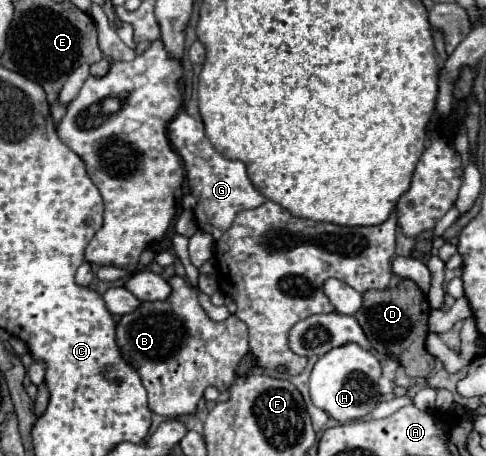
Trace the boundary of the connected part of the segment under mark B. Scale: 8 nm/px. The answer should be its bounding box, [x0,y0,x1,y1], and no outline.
[116,276,250,416]

